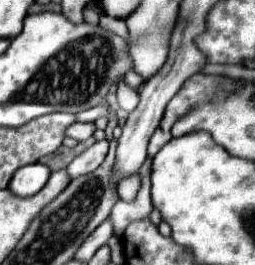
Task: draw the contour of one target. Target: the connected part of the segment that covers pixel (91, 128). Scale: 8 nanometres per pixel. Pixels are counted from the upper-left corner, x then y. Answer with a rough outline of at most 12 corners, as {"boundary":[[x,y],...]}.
{"boundary":[[75,122],[67,136],[85,142],[95,132],[95,124]]}

